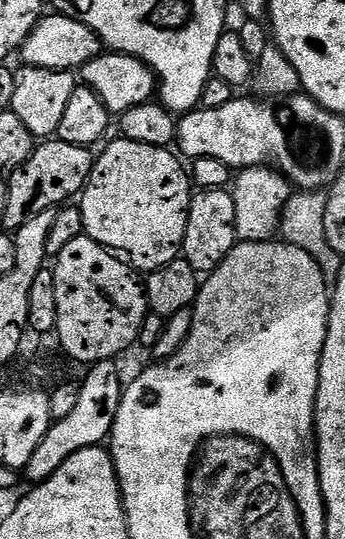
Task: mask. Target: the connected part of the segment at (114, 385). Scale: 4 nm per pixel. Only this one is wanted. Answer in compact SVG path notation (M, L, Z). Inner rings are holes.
M113 360L97 361L85 370L86 378L80 381L80 399L76 402L76 407L59 421L53 422L50 429L44 435L40 447L36 447L36 452L32 459L28 459L24 470L30 483L41 483L47 481L76 451L84 451L93 445L102 445L109 438L112 427L116 423L116 411L120 411L122 402L122 390L124 380L118 374L118 369Z

